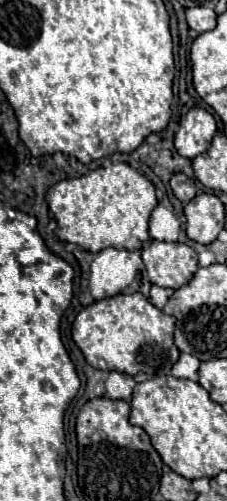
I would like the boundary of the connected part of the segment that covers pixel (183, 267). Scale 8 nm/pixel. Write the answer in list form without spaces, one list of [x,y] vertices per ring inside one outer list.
[[[149,241],[141,249],[149,281],[159,287],[179,289],[197,271],[197,253],[185,243]]]

